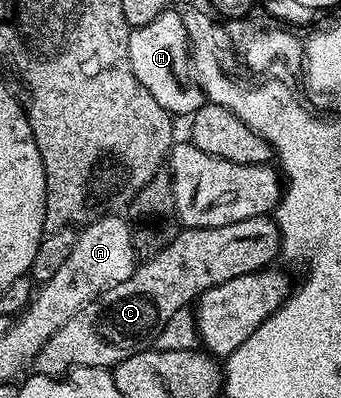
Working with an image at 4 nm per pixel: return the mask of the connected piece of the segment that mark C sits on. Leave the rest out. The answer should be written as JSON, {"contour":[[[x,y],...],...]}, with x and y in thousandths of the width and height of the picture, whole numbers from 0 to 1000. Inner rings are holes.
{"contour":[[[795,540],[721,548],[710,558],[625,573],[540,573],[516,590],[510,608],[487,618],[487,628],[402,661],[370,709],[346,709],[346,719],[314,724],[296,744],[240,769],[229,789],[194,807],[111,879],[100,907],[103,932],[120,945],[173,950],[214,925],[326,927],[443,867],[475,819],[499,809],[499,796],[522,789],[522,779],[554,771],[604,729],[674,698],[698,698],[710,683],[783,676],[795,666],[786,661],[821,641],[821,578]]]}

